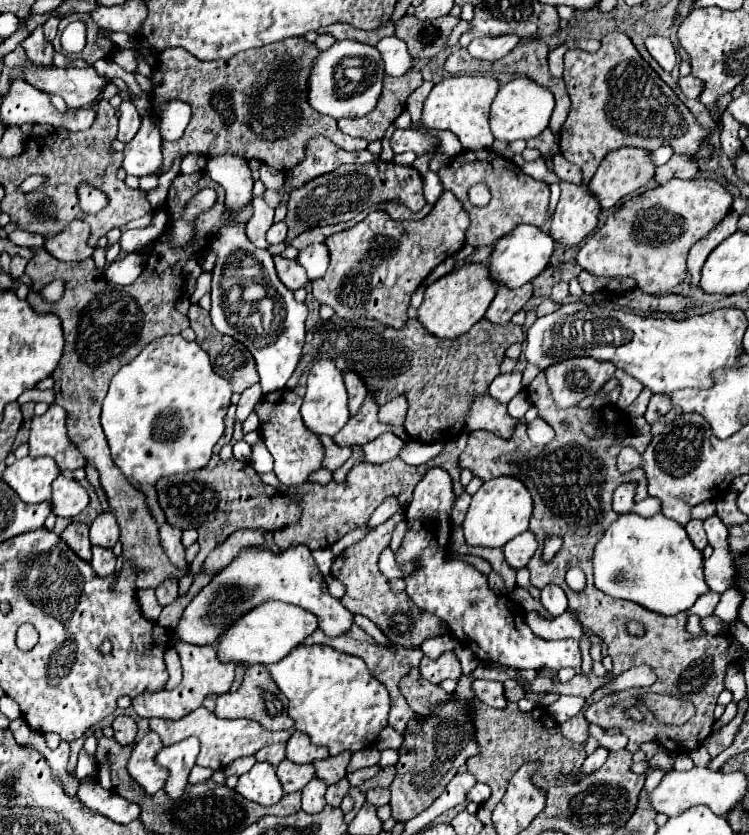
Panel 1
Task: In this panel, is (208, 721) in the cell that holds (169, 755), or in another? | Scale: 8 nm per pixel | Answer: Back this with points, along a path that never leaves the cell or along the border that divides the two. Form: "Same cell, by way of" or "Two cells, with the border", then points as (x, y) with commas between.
Two cells, with the border (164, 746), (171, 746), (189, 737), (196, 737), (199, 740), (199, 754), (195, 765)

